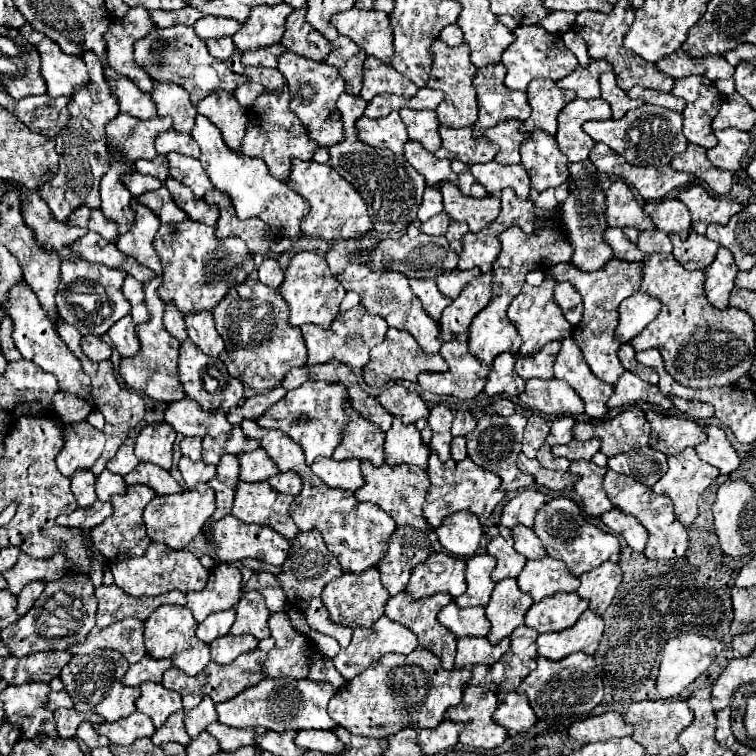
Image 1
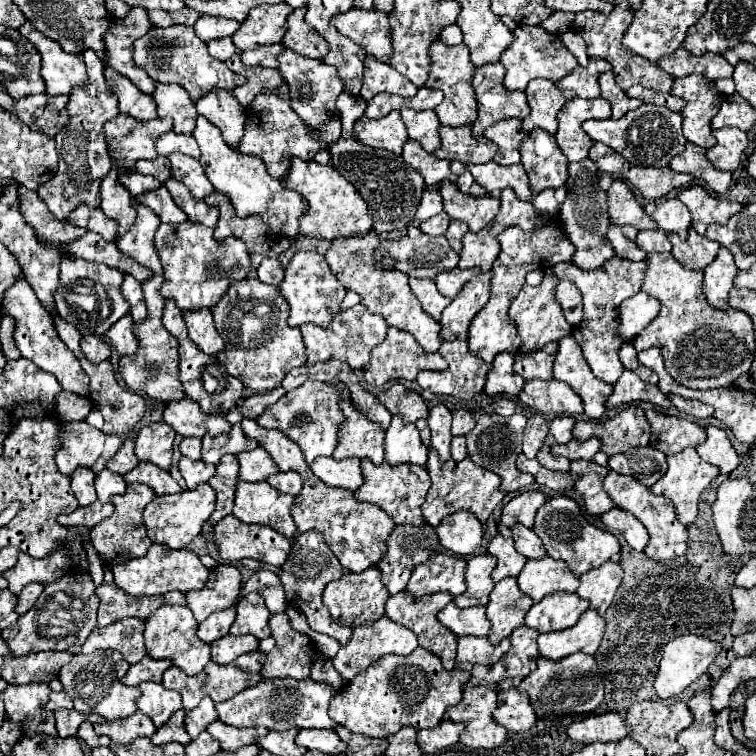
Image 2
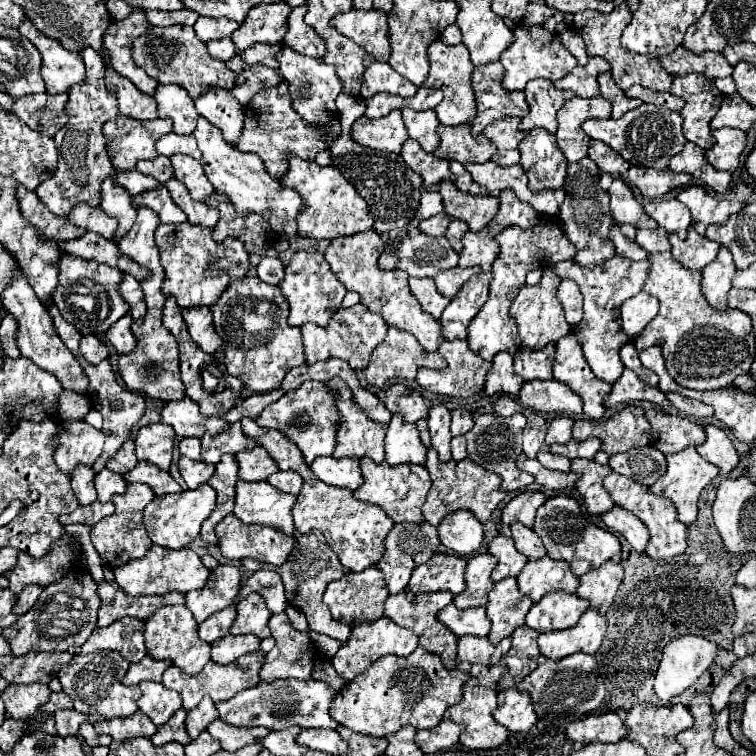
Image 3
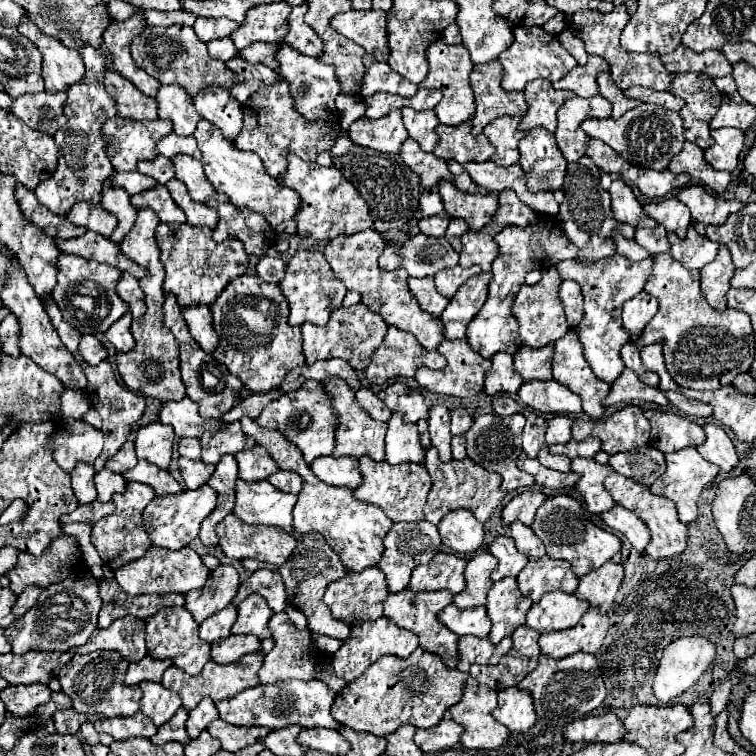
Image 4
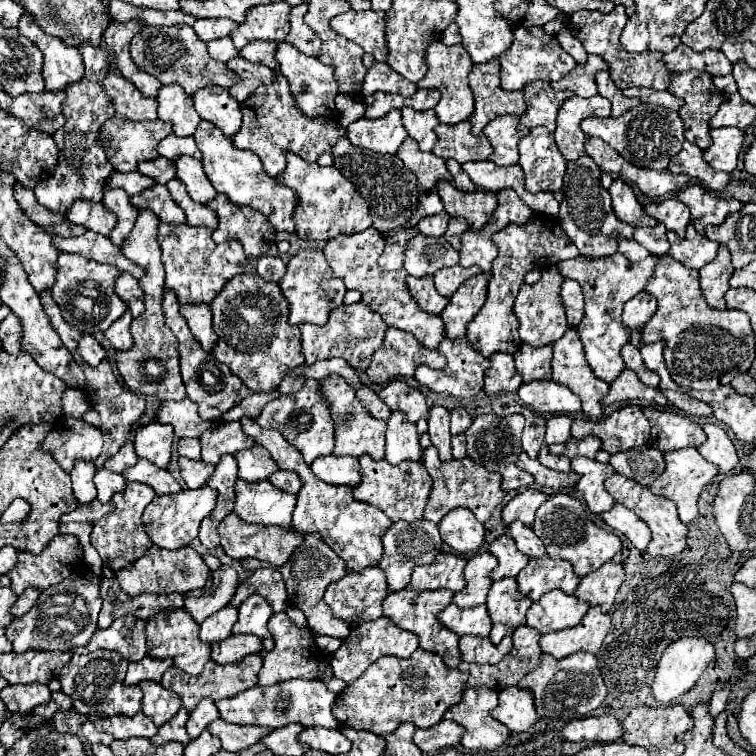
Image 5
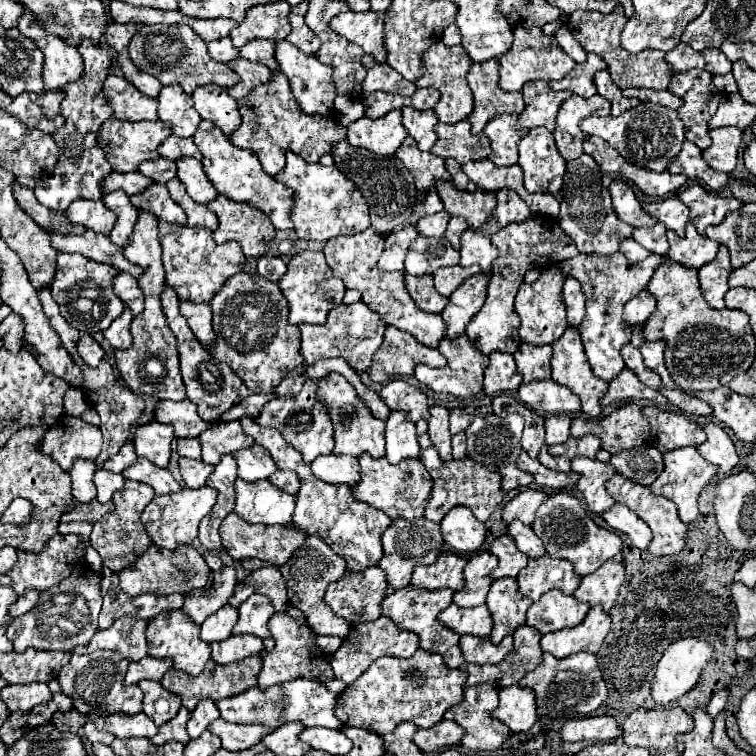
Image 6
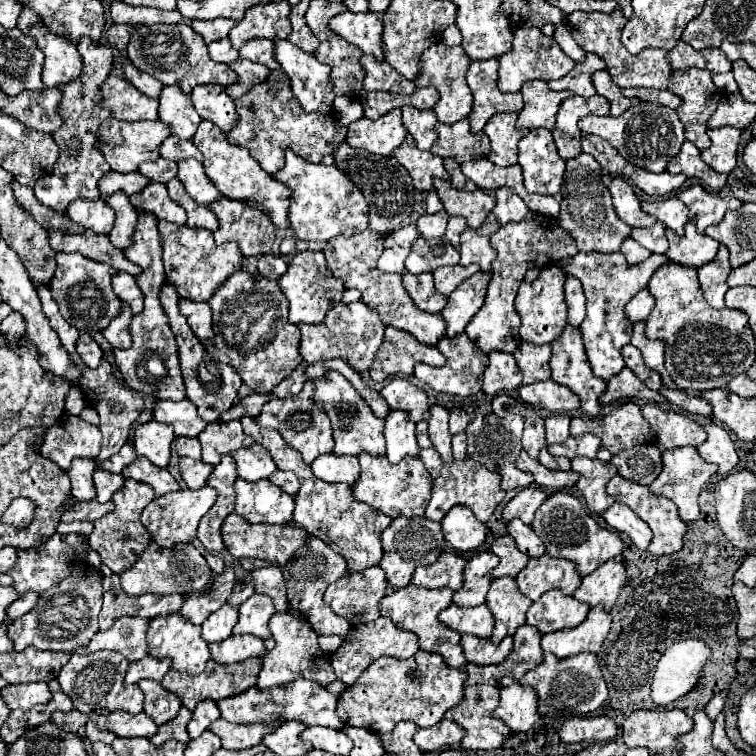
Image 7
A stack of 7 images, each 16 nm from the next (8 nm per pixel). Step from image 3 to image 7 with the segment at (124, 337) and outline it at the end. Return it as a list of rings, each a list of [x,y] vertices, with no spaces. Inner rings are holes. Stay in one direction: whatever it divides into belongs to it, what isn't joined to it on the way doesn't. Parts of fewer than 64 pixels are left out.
[[[122,304],[120,316],[114,316],[108,324],[108,328],[102,330],[102,336],[114,346],[114,348],[128,348],[132,344],[132,336],[130,336],[130,320],[132,320],[132,312],[128,308],[128,304]]]

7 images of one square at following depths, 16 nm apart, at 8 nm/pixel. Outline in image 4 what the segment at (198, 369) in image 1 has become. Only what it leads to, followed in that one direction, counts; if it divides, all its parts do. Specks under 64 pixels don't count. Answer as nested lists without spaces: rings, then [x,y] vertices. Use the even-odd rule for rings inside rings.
[[[164,294],[164,324],[172,330],[180,344],[180,372],[182,372],[182,382],[186,386],[186,394],[190,400],[194,400],[200,406],[200,416],[210,420],[210,418],[220,418],[224,412],[228,412],[236,402],[238,402],[238,392],[242,388],[242,382],[238,376],[232,376],[226,372],[222,364],[214,360],[212,354],[204,352],[200,344],[192,338],[184,318],[180,316],[180,306],[176,302],[176,296]]]

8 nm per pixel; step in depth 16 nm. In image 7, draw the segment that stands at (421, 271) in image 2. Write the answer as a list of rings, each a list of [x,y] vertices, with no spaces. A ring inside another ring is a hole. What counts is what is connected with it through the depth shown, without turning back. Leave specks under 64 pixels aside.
[[[418,238],[406,258],[406,268],[412,274],[434,272],[438,266],[456,266],[458,260],[460,260],[460,256],[458,256],[456,248],[452,248],[452,244],[448,244],[448,240]]]

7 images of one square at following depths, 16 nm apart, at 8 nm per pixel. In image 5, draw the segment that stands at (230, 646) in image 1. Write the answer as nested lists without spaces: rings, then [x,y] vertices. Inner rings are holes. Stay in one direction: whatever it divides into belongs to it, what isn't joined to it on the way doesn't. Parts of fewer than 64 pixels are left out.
[[[250,634],[244,636],[228,636],[222,642],[210,644],[212,646],[212,660],[218,664],[232,664],[242,660],[244,656],[250,654],[260,654],[262,648],[262,640]]]

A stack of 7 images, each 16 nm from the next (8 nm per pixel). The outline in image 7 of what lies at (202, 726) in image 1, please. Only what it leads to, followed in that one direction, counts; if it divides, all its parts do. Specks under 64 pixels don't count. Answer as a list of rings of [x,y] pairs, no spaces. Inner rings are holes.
[[[202,700],[194,712],[192,712],[192,720],[188,722],[188,734],[190,738],[198,738],[204,730],[208,730],[208,726],[220,718],[220,710],[216,706],[216,702],[212,700]]]

